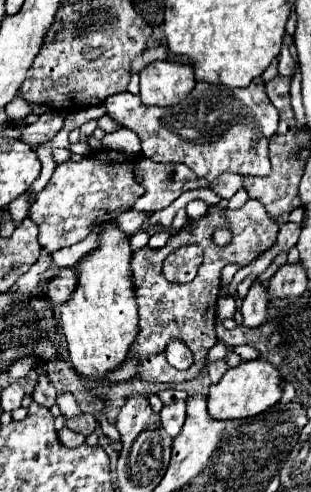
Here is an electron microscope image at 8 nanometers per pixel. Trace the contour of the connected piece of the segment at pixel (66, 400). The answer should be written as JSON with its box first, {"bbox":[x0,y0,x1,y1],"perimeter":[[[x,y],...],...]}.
{"bbox":[57,392,81,418],"perimeter":[[[67,392],[57,396],[57,406],[61,408],[61,414],[67,416],[67,418],[71,418],[71,416],[79,416],[79,414],[81,414],[81,410],[79,410],[75,398],[73,398],[71,394],[67,394]]]}

